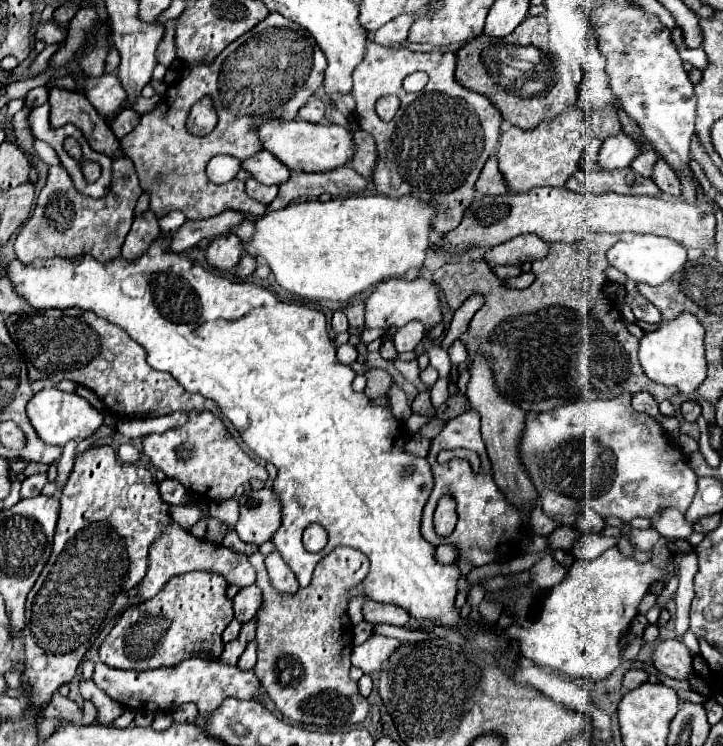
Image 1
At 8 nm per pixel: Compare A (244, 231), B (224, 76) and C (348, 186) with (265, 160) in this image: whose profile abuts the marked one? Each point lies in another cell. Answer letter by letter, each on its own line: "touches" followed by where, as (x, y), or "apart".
A: apart
B: touches (252, 155)
C: touches (286, 180)

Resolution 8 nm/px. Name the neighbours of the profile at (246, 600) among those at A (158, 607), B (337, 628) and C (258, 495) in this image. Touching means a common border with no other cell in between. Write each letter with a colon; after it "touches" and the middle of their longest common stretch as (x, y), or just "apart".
A: touches (233, 608)
B: touches (262, 598)
C: apart

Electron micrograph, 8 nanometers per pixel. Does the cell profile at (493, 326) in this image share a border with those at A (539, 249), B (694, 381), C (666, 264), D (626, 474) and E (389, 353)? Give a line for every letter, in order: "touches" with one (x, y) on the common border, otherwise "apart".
A: touches (484, 261)
B: touches (648, 376)
C: touches (610, 247)
D: touches (555, 406)
E: apart

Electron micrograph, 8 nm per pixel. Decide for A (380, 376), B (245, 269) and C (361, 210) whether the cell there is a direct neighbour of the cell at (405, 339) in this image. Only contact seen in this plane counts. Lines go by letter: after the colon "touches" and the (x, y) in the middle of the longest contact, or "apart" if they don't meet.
A: apart
B: apart
C: apart

